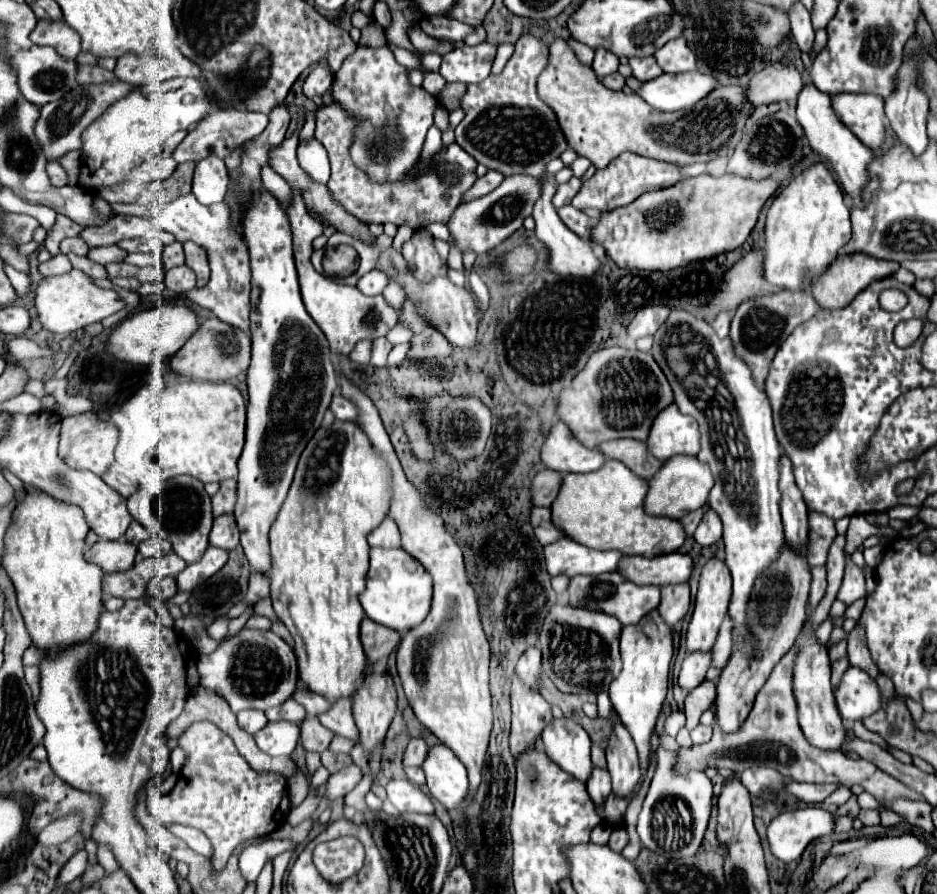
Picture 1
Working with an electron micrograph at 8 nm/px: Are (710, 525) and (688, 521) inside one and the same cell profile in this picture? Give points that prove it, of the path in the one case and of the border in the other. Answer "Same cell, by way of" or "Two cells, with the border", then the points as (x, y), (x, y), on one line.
Two cells, with the border (693, 537), (694, 533), (696, 532), (696, 529), (699, 527), (700, 521), (703, 519), (704, 509)

